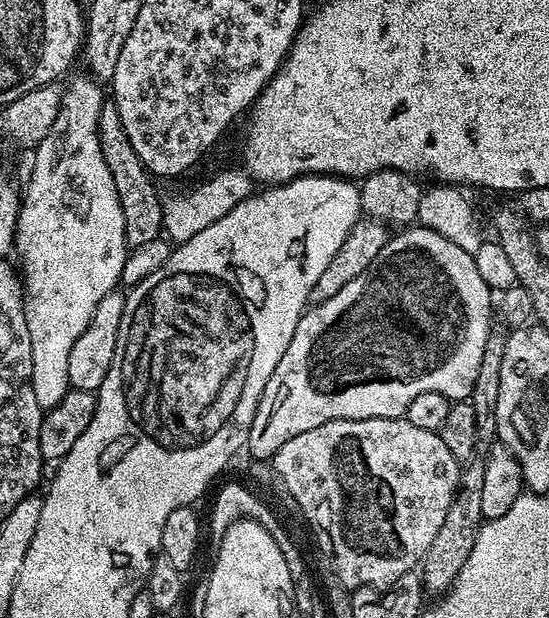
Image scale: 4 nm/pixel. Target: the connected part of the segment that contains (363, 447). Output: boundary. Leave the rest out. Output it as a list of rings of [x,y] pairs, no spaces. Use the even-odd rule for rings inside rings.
[[[405,417],[401,419],[337,419],[324,425],[316,425],[316,429],[308,429],[308,433],[300,433],[292,437],[292,441],[280,445],[280,449],[272,460],[274,471],[280,482],[286,486],[288,494],[294,498],[296,506],[302,510],[302,515],[314,526],[318,534],[318,543],[330,554],[330,563],[334,566],[334,575],[339,584],[347,589],[360,587],[376,587],[385,589],[395,583],[404,573],[415,570],[421,564],[422,558],[428,553],[440,525],[444,525],[444,517],[448,517],[448,509],[458,492],[460,482],[460,460],[444,445],[441,434],[428,429],[416,429]]]

